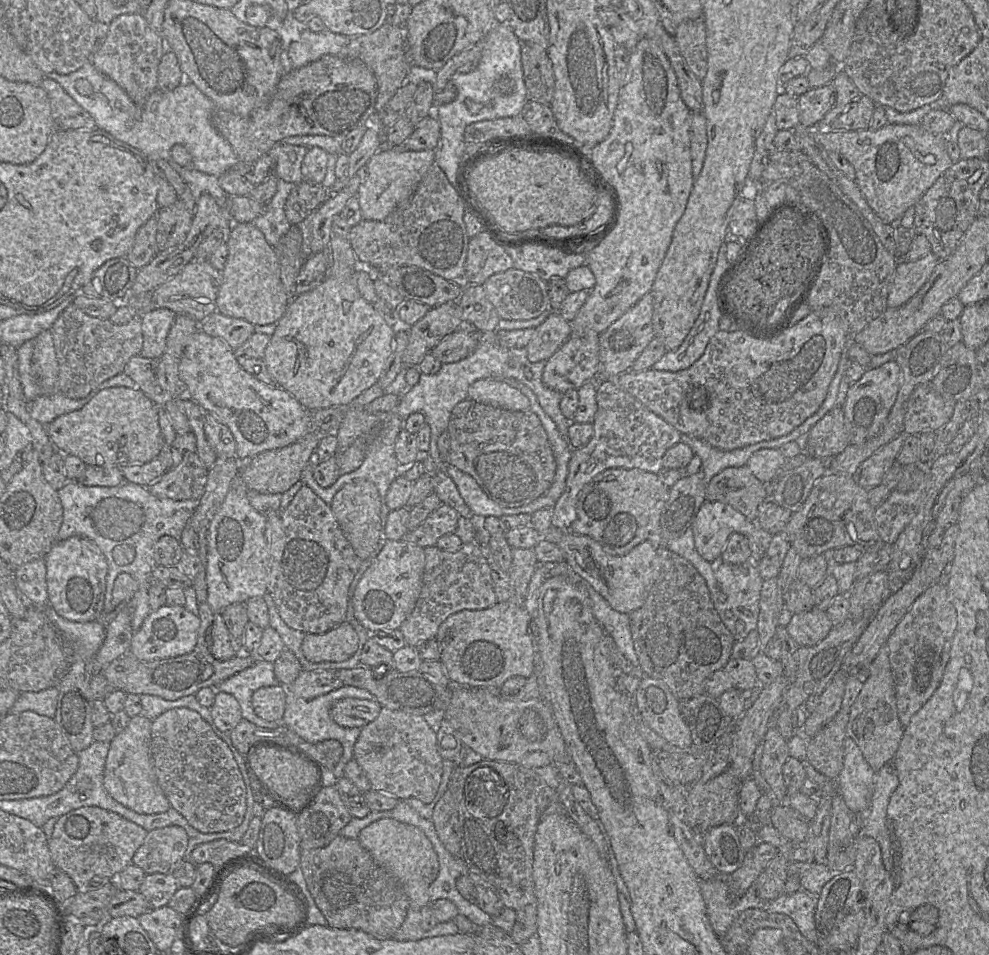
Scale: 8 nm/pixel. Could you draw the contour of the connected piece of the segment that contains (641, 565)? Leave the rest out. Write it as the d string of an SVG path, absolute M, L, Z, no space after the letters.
M551 526L540 535L542 540L559 546L571 568L620 613L629 615L642 607L660 575L658 552L649 541L637 545L626 555L616 556L606 552L603 546L591 537L576 535L569 529Z

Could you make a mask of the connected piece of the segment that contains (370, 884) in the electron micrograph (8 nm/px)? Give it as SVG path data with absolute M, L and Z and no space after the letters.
M338 835L323 848L301 850L300 868L316 906L327 920L327 927L358 929L377 939L389 939L402 926L409 910L409 900L403 887L373 859L358 839Z

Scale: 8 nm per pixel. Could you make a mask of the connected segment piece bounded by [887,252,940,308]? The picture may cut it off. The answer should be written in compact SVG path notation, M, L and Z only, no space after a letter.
M932 252L916 261L898 260L887 307L896 308L908 302L927 282L939 261Z

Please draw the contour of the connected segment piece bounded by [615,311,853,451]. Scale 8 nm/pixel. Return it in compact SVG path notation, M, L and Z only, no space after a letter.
M811 311L803 320L771 340L755 339L739 329L733 332L719 330L710 339L702 357L688 369L678 372L659 371L652 368L640 372L629 370L618 376L615 380L624 391L639 400L654 414L674 426L681 434L687 434L701 439L717 449L731 451L758 442L785 436L802 424L807 418L816 413L826 398L829 385L837 371L848 336L853 335L848 335L846 330L840 325L840 318L831 318L825 314Z

